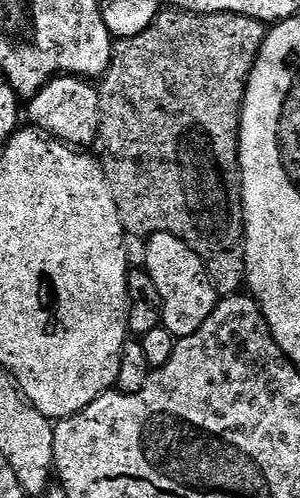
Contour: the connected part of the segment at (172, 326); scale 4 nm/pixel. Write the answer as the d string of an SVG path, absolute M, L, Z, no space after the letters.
M157 233L148 238L146 243L147 259L144 269L151 275L155 288L163 299L163 315L161 324L164 329L178 339L187 335L195 335L216 307L219 294L213 281L209 278L207 267L183 239L175 239L175 235Z

